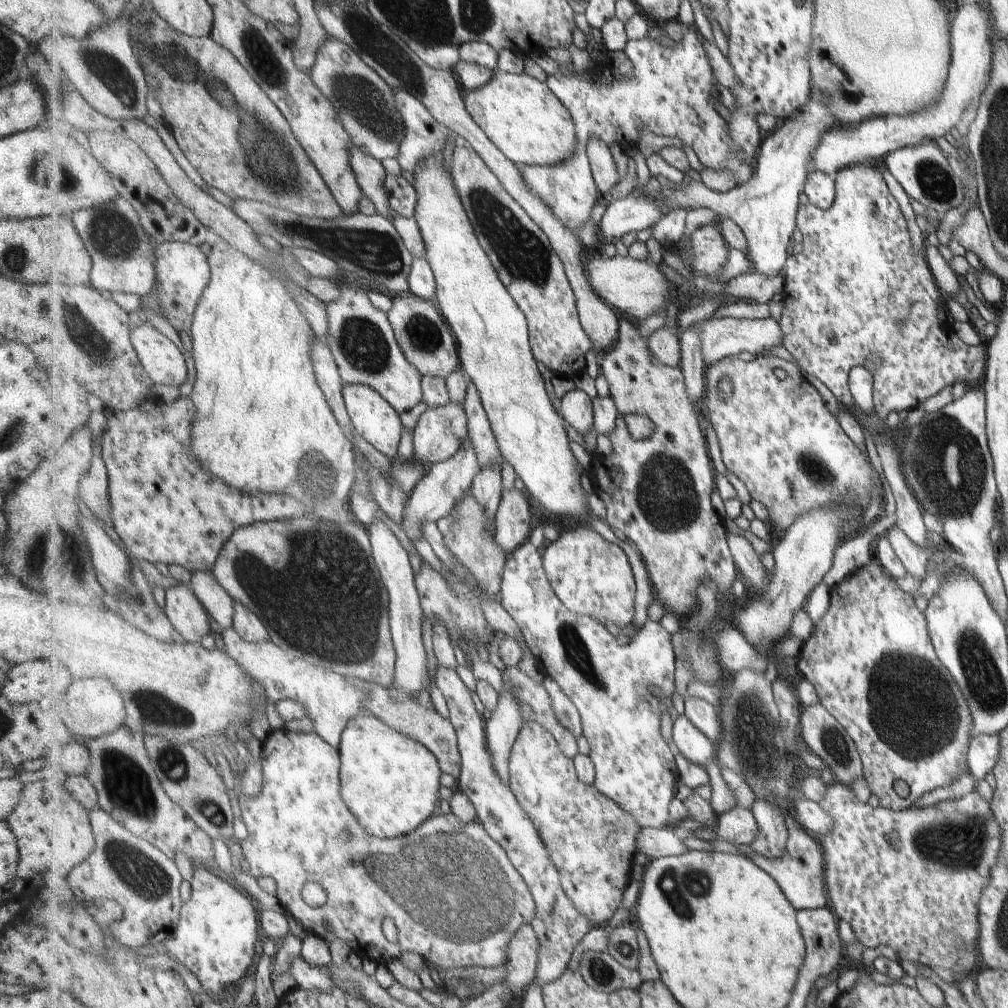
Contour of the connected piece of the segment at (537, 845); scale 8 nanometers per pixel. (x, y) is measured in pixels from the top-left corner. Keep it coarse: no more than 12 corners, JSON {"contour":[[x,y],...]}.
{"contour":[[451,667],[433,678],[458,734],[456,789],[536,899],[536,983],[593,926],[536,824],[493,768],[484,714]]}

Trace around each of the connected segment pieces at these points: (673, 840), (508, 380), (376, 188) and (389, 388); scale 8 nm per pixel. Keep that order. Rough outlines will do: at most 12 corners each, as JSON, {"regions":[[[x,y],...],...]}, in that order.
{"regions":[[[672,826],[643,828],[638,850],[649,860],[689,849]],[[442,156],[416,219],[504,460],[544,512],[585,518],[528,317]],[[353,144],[350,150],[363,194],[391,220],[382,161]],[[342,287],[329,346],[346,383],[401,414],[422,401],[388,313]]]}

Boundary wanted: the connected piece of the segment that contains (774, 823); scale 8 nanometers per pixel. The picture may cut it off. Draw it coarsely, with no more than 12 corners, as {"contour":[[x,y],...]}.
{"contour":[[757,800],[759,832],[749,848],[781,858],[789,831],[780,807]]}

